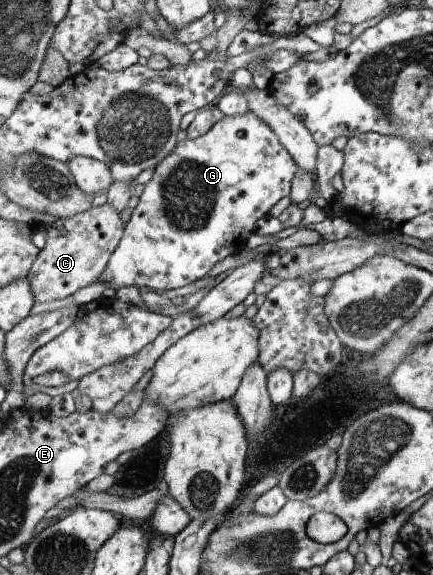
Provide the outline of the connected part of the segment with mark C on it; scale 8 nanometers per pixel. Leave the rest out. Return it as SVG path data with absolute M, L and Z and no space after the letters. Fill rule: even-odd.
M105 203L47 227L45 247L28 273L36 302L51 303L71 297L101 277L124 236L126 225L119 214L113 205Z

